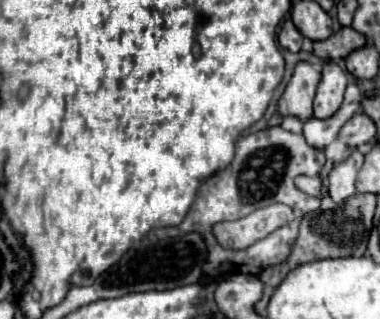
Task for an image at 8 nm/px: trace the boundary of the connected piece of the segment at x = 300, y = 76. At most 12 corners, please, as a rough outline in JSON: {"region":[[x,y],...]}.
{"region":[[306,61],[294,69],[278,101],[282,115],[306,121],[320,73]]}

